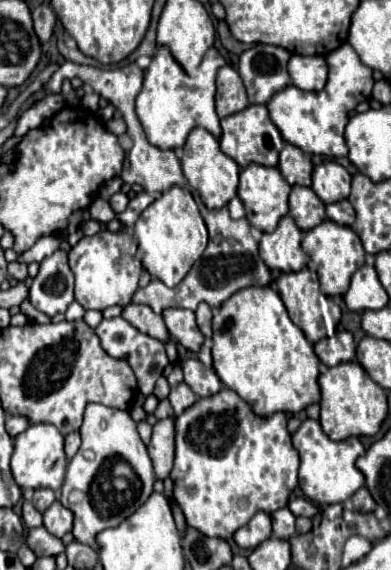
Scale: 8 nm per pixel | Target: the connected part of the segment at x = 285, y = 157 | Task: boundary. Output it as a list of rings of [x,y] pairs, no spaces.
[[[285,145],[281,155],[279,155],[279,171],[285,177],[285,181],[289,185],[311,185],[311,171],[313,171],[313,163],[309,159],[309,155],[305,155],[301,149],[297,149],[295,145]]]

